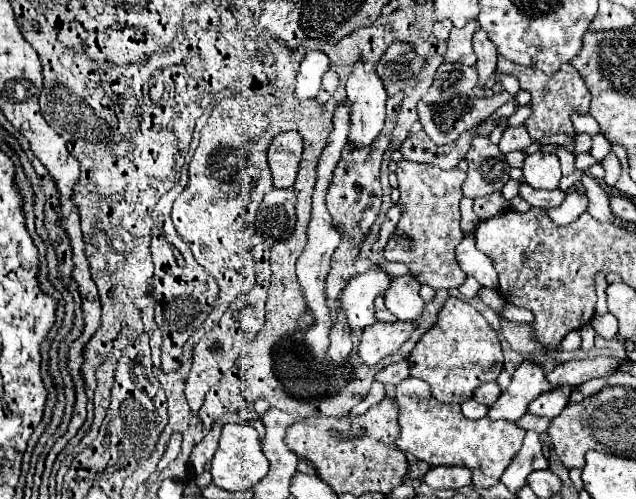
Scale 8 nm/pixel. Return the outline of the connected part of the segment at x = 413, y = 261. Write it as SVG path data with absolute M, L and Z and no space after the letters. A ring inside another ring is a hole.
M400 161L398 169L398 189L400 189L400 203L404 205L404 213L400 223L394 229L388 245L384 247L384 257L388 261L404 263L410 273L422 283L430 285L432 289L458 289L466 281L466 273L460 269L456 261L456 245L464 239L460 231L460 199L462 199L462 183L464 173L460 169L444 171L434 165ZM404 235L412 239L412 249L402 251L396 243L396 237Z

